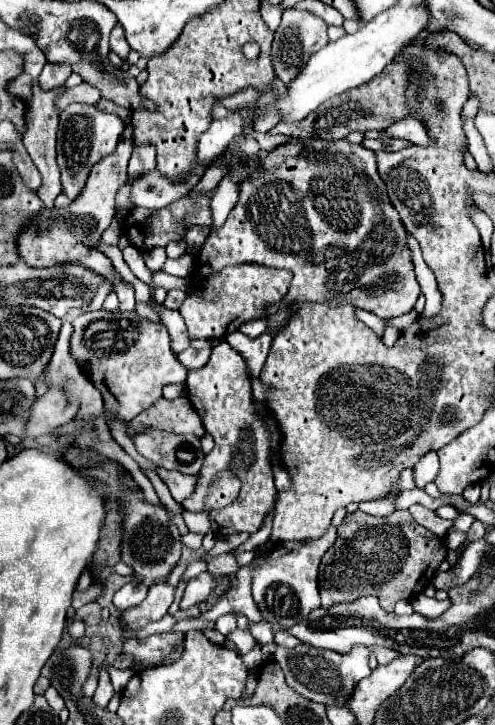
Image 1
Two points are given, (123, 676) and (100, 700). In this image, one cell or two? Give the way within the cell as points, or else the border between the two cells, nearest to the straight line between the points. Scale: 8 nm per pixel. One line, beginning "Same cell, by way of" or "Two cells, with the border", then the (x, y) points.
Two cells, with the border (108, 664), (108, 671), (111, 679), (111, 684), (113, 685), (113, 690), (116, 693)

